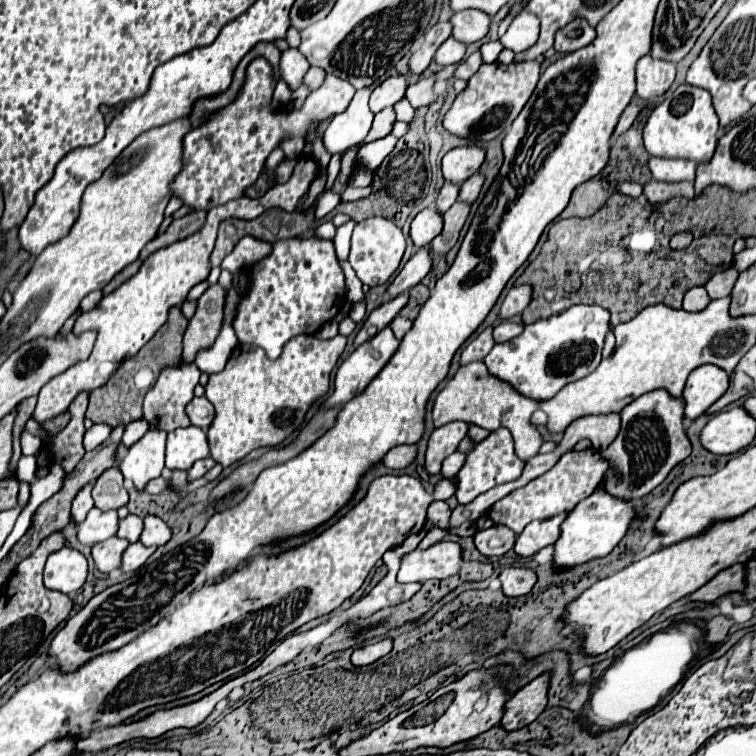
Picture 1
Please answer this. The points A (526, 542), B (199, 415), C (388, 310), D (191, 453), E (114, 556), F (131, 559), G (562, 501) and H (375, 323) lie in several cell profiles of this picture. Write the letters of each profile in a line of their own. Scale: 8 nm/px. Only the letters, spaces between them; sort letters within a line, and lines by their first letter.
A
B
C H
D
E
F
G

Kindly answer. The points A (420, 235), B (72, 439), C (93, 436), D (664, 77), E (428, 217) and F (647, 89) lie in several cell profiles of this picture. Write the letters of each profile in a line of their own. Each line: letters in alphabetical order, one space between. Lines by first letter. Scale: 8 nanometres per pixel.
A E
B
C
D F

